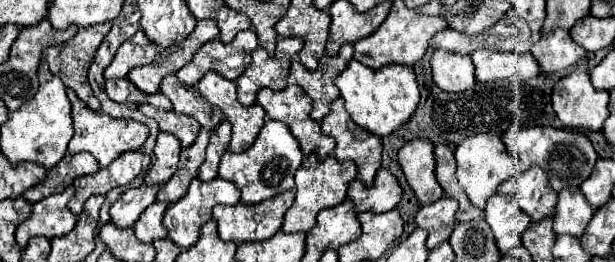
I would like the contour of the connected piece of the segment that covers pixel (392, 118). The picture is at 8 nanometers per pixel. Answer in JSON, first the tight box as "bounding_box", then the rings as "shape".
{"bounding_box":[335,58,421,138],"shape":[[[353,58],[347,68],[335,78],[335,86],[345,100],[345,108],[351,120],[371,134],[377,134],[379,138],[389,136],[399,126],[403,126],[413,116],[413,110],[417,108],[417,102],[421,98],[413,68],[401,64],[389,64],[385,68],[373,70]]]}

